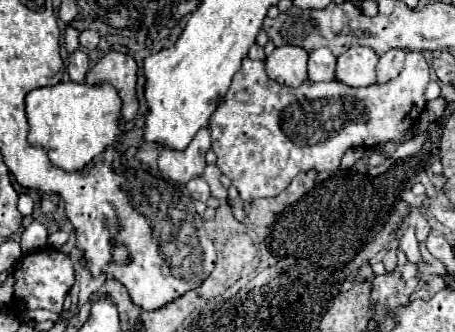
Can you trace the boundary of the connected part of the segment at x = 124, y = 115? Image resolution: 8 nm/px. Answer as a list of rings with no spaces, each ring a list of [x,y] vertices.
[[[109,51],[103,55],[97,65],[87,73],[85,81],[89,85],[99,85],[99,83],[111,83],[121,99],[123,99],[123,109],[121,109],[121,121],[131,121],[135,119],[139,111],[139,101],[135,93],[137,85],[137,63],[133,57],[119,53],[119,51]]]

